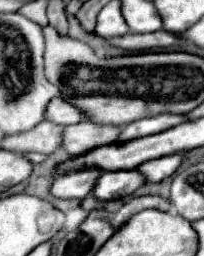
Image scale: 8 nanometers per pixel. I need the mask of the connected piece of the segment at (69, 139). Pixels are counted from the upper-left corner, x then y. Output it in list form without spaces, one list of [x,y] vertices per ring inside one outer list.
[[[83,121],[77,125],[69,125],[63,131],[63,149],[69,155],[83,155],[95,147],[113,145],[119,141],[119,127],[113,125],[95,125],[91,121]]]

